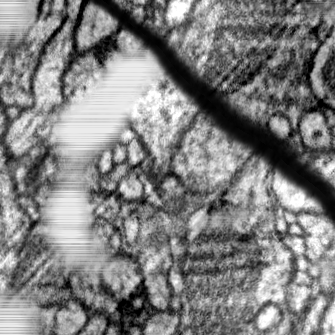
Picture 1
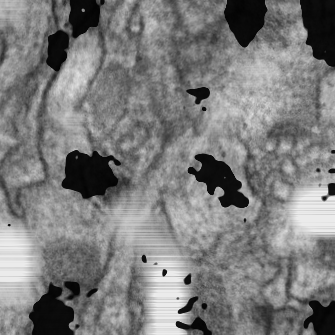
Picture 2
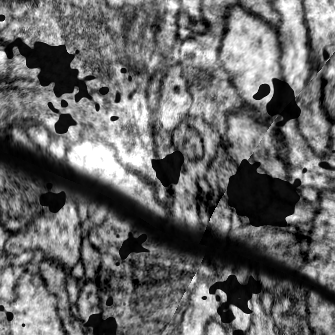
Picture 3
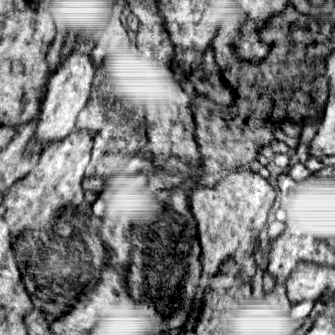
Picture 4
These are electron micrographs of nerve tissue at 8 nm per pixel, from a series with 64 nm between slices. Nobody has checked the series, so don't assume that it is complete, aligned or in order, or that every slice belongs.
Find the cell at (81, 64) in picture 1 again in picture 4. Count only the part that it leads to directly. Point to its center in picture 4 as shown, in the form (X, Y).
(55, 233)

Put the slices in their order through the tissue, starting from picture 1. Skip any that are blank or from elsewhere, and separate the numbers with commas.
1, 3, 2, 4

